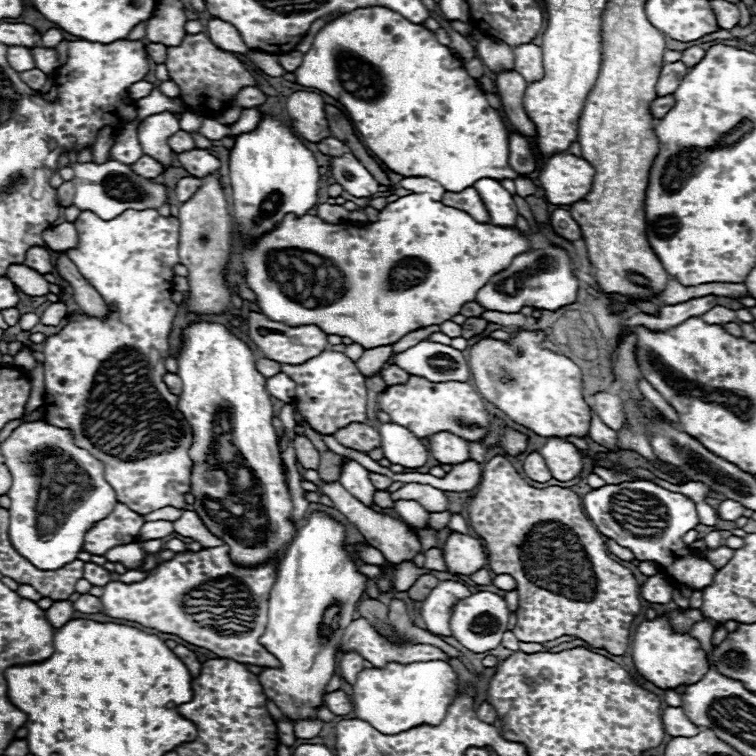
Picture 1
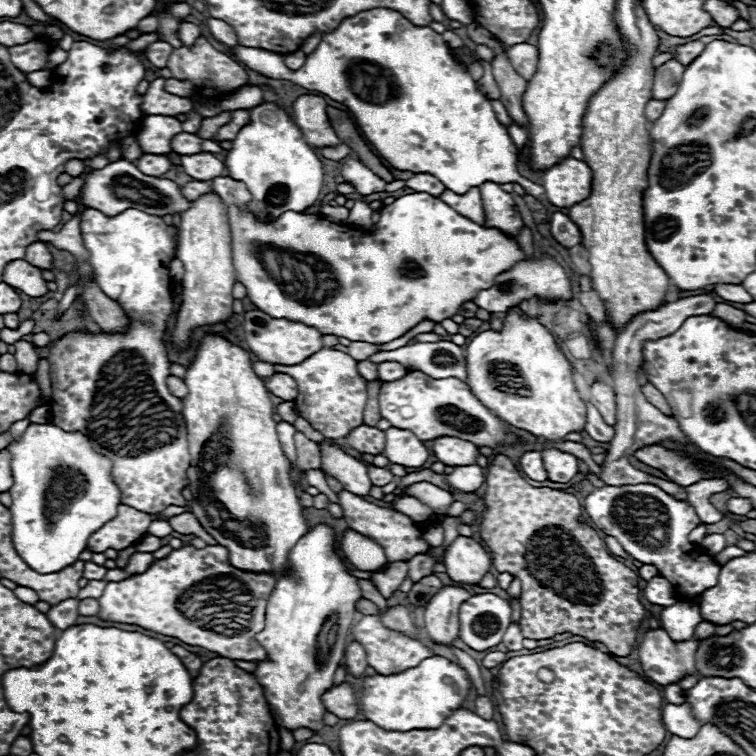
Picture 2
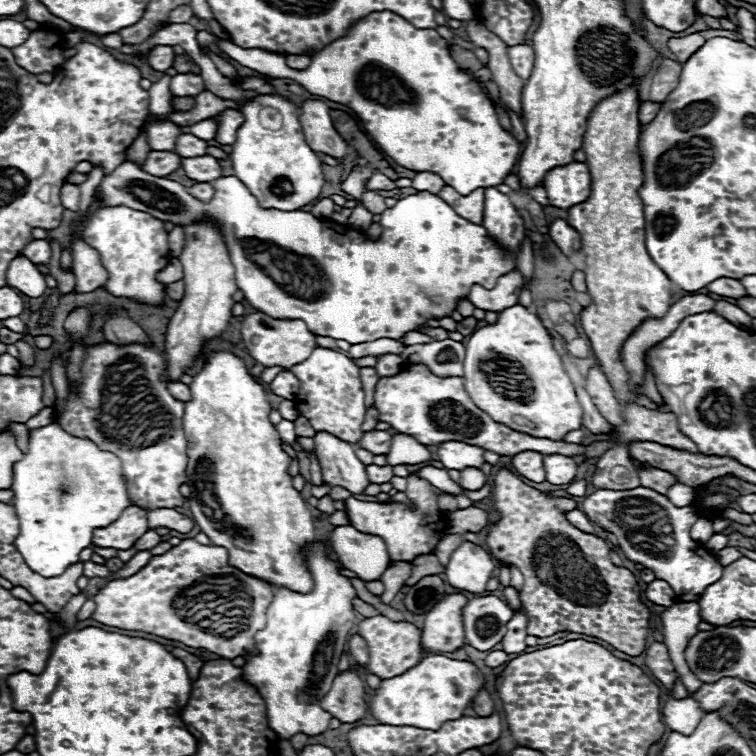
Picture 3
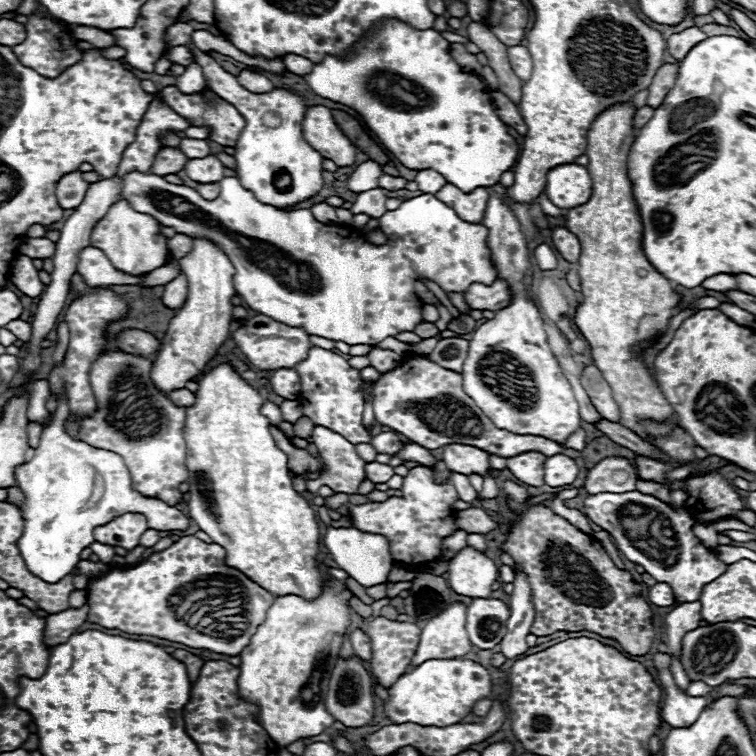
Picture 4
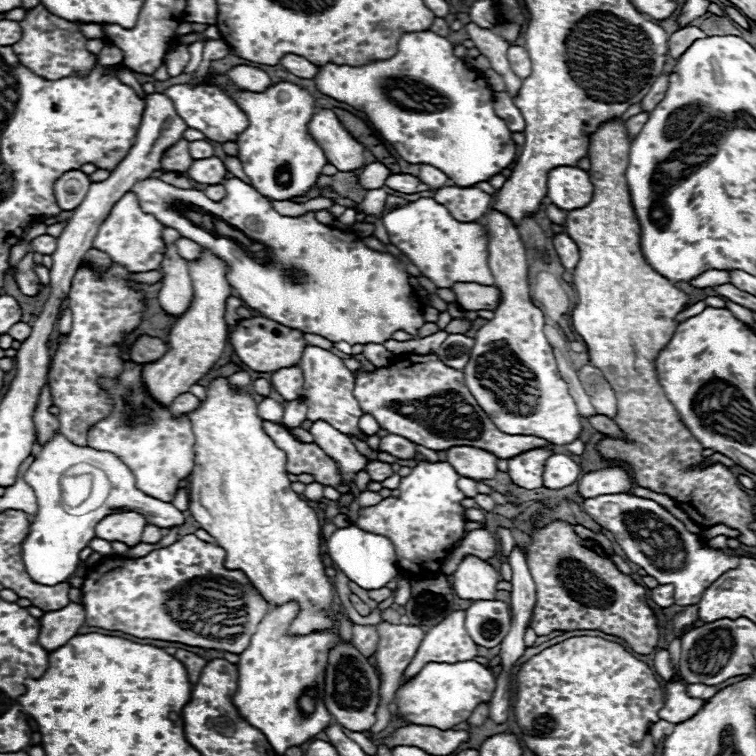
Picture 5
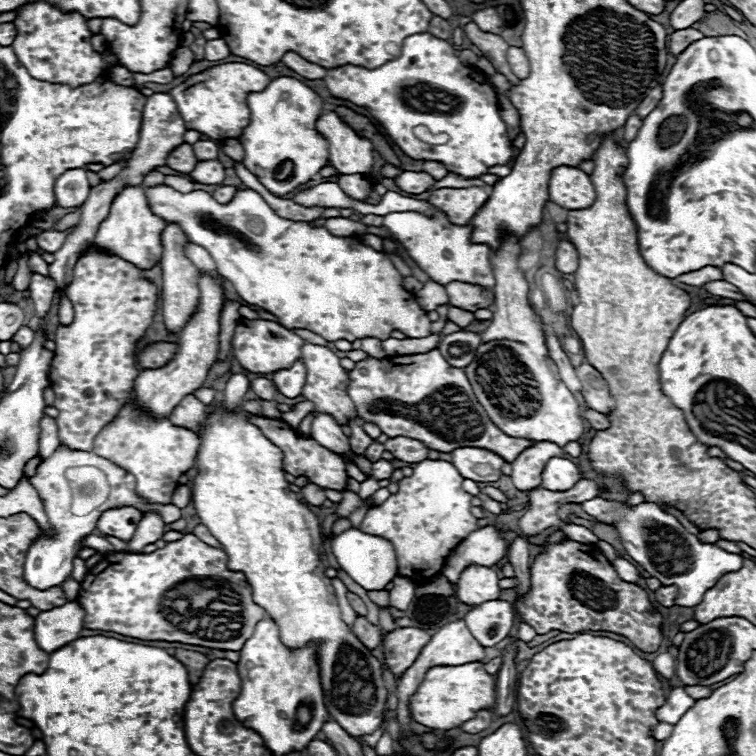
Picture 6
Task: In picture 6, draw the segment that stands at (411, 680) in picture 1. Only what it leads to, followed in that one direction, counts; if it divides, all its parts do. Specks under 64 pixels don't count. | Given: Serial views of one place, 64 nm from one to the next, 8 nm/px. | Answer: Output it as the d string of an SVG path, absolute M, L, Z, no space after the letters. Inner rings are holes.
M482 662L458 666L434 666L426 672L418 692L410 698L410 712L418 724L432 730L452 730L472 720L478 710L488 710L496 702L496 678L484 670Z

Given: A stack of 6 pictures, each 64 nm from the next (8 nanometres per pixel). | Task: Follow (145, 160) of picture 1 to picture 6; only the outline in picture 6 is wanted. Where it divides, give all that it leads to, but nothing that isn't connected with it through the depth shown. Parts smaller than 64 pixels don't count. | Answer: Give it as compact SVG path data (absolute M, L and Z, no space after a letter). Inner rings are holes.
M186 142L180 144L178 148L174 148L166 160L166 166L170 166L176 172L182 172L182 174L190 174L196 164L198 164L198 158L196 158L192 146Z

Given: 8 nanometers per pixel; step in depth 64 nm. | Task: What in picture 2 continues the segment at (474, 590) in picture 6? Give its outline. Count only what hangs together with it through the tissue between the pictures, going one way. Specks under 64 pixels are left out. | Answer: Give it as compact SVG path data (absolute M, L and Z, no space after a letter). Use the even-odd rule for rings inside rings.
M458 536L446 552L446 574L456 584L476 586L492 570L490 554L472 538Z

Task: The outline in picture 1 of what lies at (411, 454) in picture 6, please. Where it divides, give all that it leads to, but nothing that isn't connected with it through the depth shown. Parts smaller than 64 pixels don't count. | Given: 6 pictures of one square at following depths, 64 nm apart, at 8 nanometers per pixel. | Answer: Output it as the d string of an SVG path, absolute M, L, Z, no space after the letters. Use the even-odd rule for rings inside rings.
M350 424L346 428L340 428L334 438L348 448L360 450L360 452L370 452L374 448L380 448L382 438L380 432L376 428L372 428L370 424Z

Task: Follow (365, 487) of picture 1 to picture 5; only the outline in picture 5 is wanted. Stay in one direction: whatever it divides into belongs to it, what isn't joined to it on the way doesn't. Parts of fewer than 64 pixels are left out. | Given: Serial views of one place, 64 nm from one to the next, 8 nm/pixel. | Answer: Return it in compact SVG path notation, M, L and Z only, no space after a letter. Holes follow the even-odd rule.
M312 422L310 426L310 432L314 436L314 442L330 456L334 458L338 464L340 464L340 470L342 470L342 486L338 488L338 492L346 494L348 492L348 482L354 480L354 474L364 470L366 468L366 462L368 458L362 456L356 446L352 444L352 440L342 434L340 430L334 430L334 426L330 426L328 422ZM314 482L314 484L307 484L302 495L312 502L319 503L320 500L324 498L323 488L324 486L320 486L320 484L316 484L316 482Z

